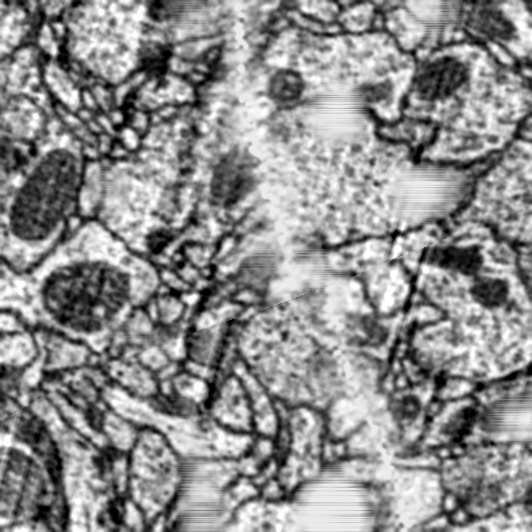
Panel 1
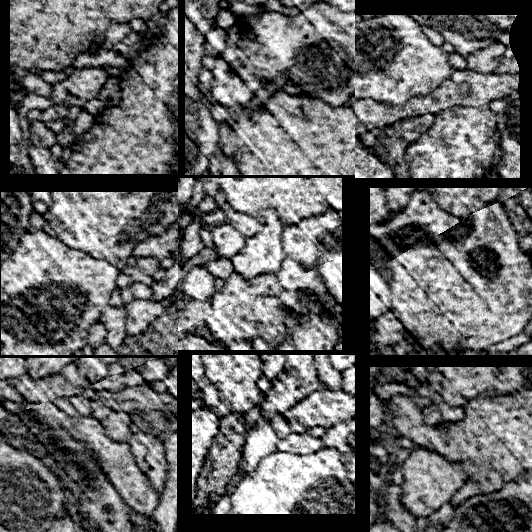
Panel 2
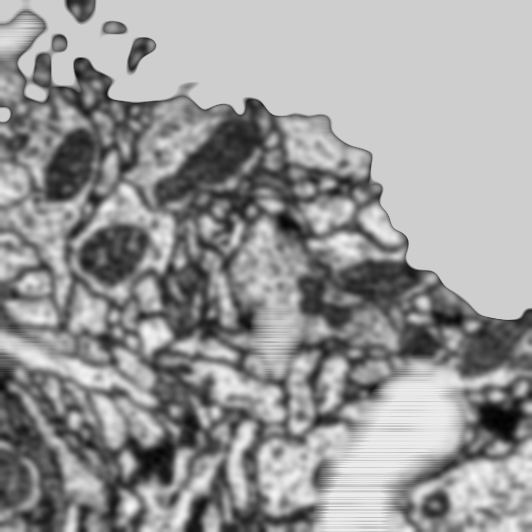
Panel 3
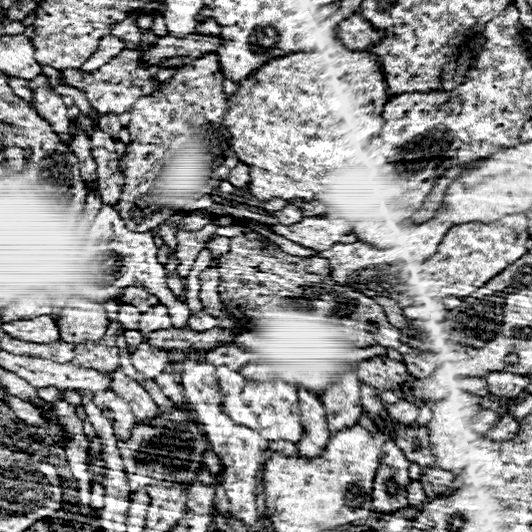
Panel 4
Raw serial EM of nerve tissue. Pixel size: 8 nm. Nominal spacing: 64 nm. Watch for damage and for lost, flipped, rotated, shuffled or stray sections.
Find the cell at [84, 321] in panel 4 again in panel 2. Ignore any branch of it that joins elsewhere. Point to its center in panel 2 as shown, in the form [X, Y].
[38, 366]

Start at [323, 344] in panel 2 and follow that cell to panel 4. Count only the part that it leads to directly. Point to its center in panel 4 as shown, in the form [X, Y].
[345, 403]

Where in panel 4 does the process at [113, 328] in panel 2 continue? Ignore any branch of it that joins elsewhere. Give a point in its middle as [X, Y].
[138, 295]

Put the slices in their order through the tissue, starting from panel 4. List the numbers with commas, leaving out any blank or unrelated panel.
4, 3, 1, 2

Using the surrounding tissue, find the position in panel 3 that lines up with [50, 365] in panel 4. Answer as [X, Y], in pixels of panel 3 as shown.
[47, 351]

